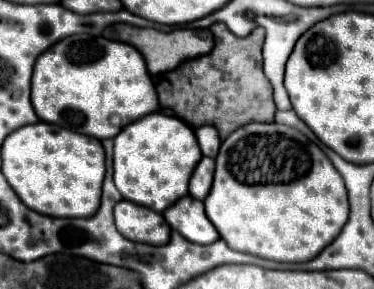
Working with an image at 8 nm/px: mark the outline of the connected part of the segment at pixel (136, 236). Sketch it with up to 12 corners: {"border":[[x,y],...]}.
{"border":[[121,200],[117,230],[133,242],[163,246],[171,228],[163,214]]}

